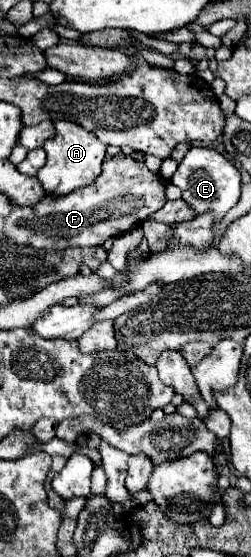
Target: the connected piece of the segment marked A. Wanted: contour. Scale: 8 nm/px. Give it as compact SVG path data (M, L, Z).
M55 121L53 125L55 125L55 137L43 145L47 153L47 163L39 169L37 179L41 181L45 193L65 195L79 187L91 185L95 177L99 177L101 163L107 153L107 145L103 145L103 141L99 141L95 135L91 135L91 131L87 131L85 127L79 127L77 123Z

